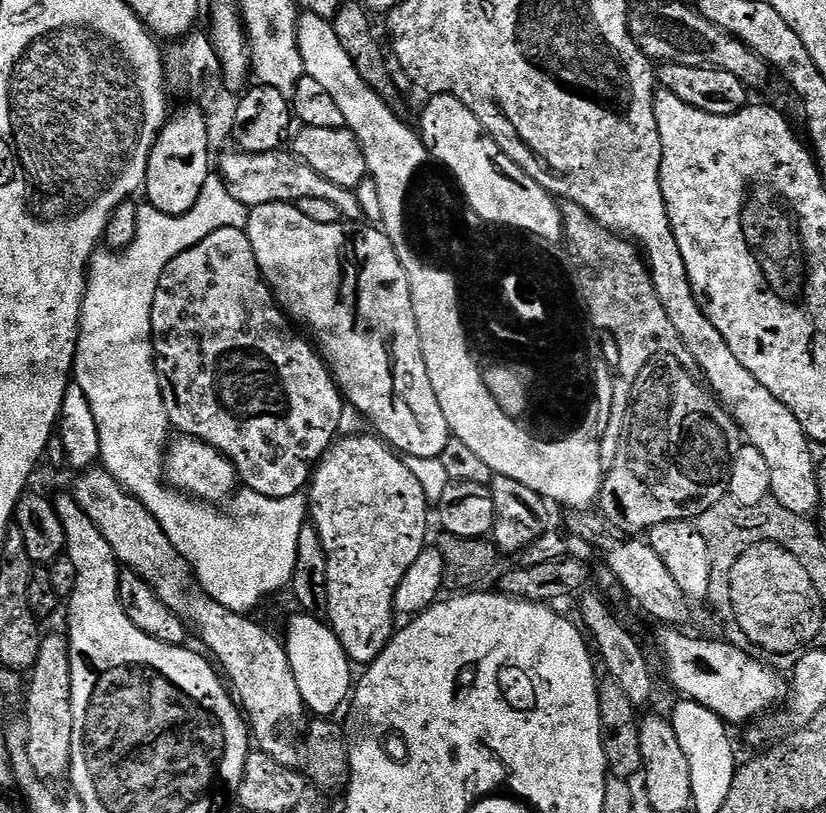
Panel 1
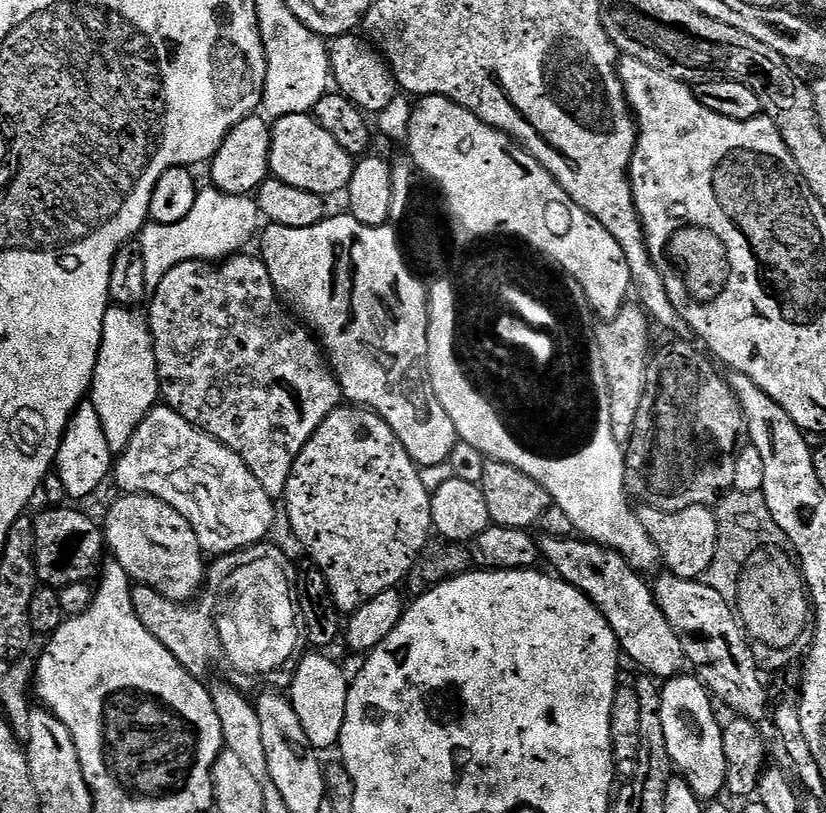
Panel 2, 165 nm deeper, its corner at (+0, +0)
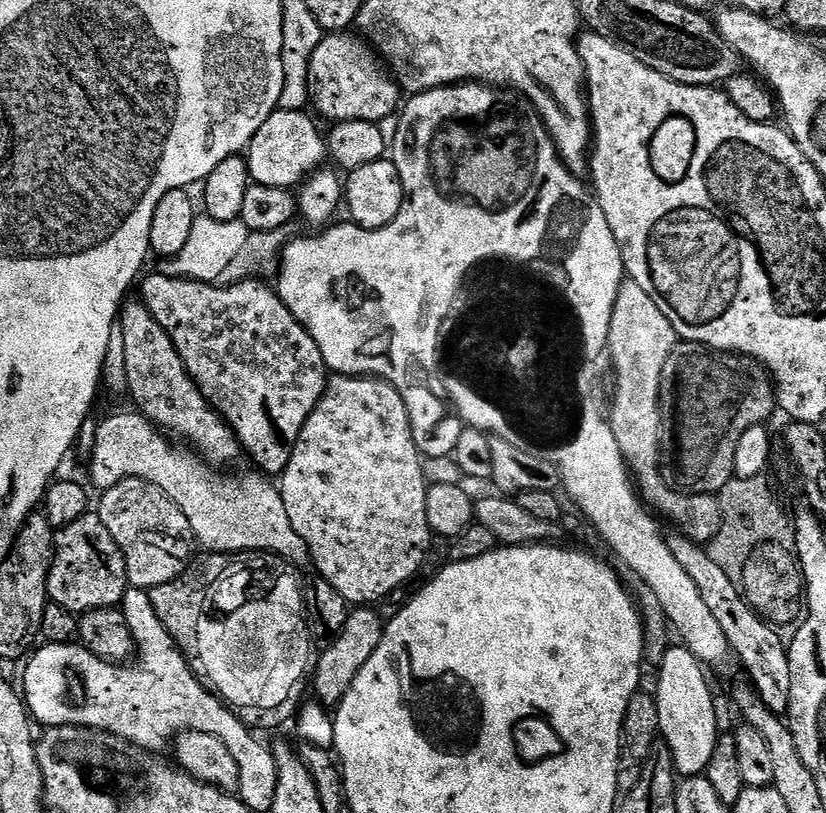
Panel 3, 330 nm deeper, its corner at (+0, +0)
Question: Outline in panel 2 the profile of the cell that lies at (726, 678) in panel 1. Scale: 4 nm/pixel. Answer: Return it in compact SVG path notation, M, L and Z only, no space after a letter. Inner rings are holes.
M547 534L539 537L541 557L553 567L551 568L561 580L567 581L587 596L589 600L599 609L606 618L612 633L616 636L617 645L628 657L638 664L647 675L655 676L658 680L669 680L681 675L687 667L687 656L684 650L683 639L670 626L666 616L662 614L661 608L656 602L655 593L643 581L641 573L629 566L629 562L620 552L595 541L587 541L576 536L549 536Z

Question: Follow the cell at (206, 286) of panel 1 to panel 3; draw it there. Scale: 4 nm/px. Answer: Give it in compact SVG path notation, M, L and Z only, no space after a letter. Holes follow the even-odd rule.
M173 274L145 275L142 303L150 310L153 320L168 331L190 378L206 398L206 402L236 431L240 447L264 474L283 474L294 446L302 434L302 426L324 397L330 373L324 364L318 342L290 314L275 287L267 288L256 280L244 280L229 288L216 288L215 283L182 280Z

